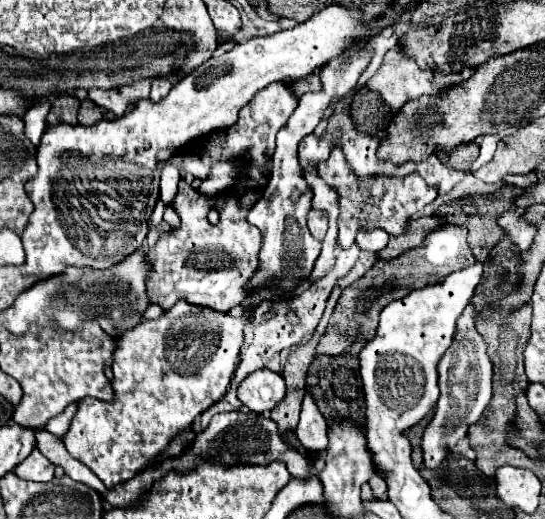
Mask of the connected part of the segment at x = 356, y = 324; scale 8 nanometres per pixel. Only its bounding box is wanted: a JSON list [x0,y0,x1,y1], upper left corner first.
[316,224,476,356]

